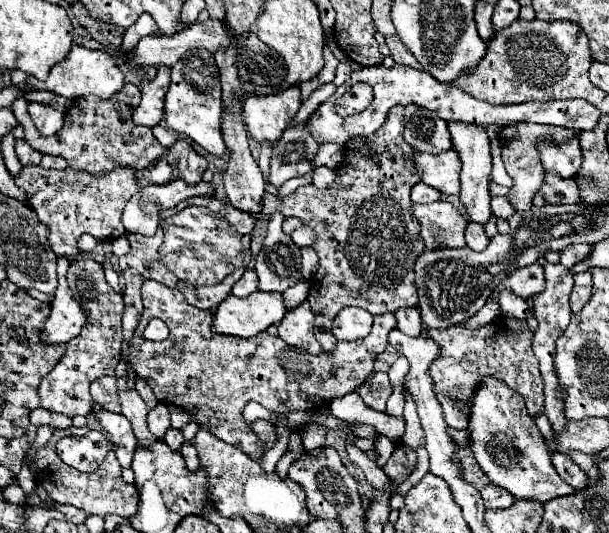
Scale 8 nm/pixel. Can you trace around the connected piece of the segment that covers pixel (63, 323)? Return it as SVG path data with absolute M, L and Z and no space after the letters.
M58 256L58 288L56 288L54 300L50 304L50 314L46 316L44 328L40 330L40 336L46 344L68 342L70 338L74 338L80 332L80 328L86 322L86 312L74 300L74 296L66 284L68 264L70 262L64 256Z

